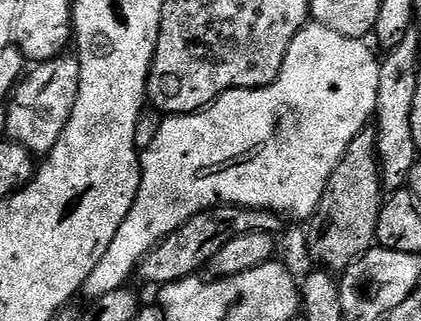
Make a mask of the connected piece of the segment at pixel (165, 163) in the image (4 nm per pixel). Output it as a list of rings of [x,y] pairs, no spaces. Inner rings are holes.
[[[309,22],[294,37],[294,41],[290,41],[286,61],[282,61],[282,69],[270,85],[259,87],[253,91],[247,91],[246,89],[227,91],[226,94],[218,96],[209,107],[205,107],[202,111],[195,111],[193,115],[167,116],[163,120],[165,123],[157,129],[156,136],[149,141],[148,148],[145,151],[143,148],[140,155],[138,197],[134,197],[134,205],[130,205],[130,213],[126,213],[126,221],[122,221],[122,225],[118,225],[118,233],[114,233],[114,241],[110,241],[106,253],[102,253],[102,261],[98,261],[98,265],[94,265],[94,273],[90,273],[90,277],[84,283],[83,298],[86,297],[86,300],[93,301],[104,297],[106,293],[118,290],[120,287],[128,287],[130,283],[128,278],[134,275],[134,272],[140,266],[141,259],[144,258],[146,253],[150,253],[150,249],[158,246],[170,233],[177,231],[183,223],[190,221],[198,213],[210,210],[211,207],[221,205],[250,207],[262,211],[275,211],[289,220],[291,220],[290,218],[304,219],[303,221],[311,220],[322,201],[322,193],[330,181],[330,173],[334,173],[338,161],[342,161],[342,157],[346,153],[346,145],[350,145],[350,141],[354,141],[354,137],[358,137],[362,128],[369,126],[370,120],[376,114],[380,59],[367,47],[368,45],[365,40],[342,37],[342,33],[334,33],[334,29],[326,29],[321,23]]]

